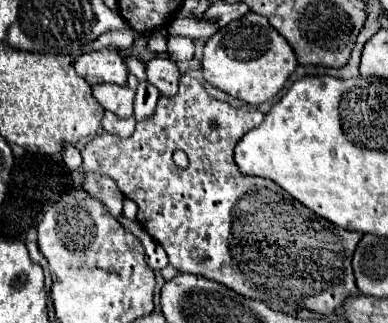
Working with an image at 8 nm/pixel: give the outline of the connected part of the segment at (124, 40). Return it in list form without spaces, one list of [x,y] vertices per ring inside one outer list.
[[[126,30],[126,32],[106,32],[106,34],[102,34],[98,40],[94,40],[90,46],[86,46],[84,50],[106,48],[106,46],[114,46],[114,48],[130,48],[134,36],[136,36],[136,32],[132,32],[132,30]]]

